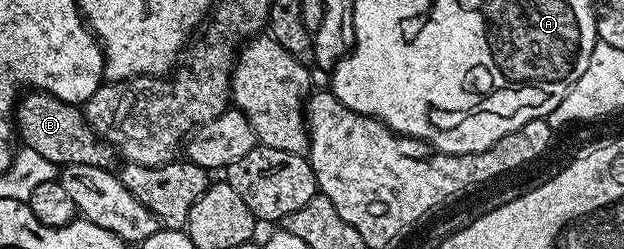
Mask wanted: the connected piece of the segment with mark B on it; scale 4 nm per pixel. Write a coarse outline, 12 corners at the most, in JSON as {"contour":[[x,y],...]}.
{"contour":[[34,89],[16,135],[57,165],[115,166],[83,108]]}

